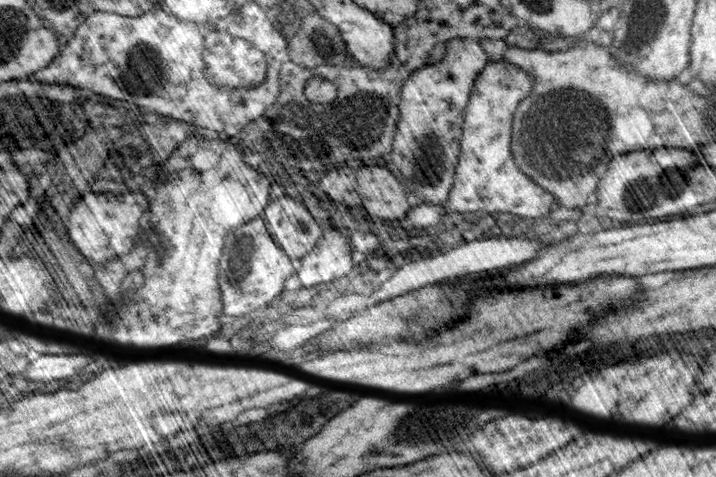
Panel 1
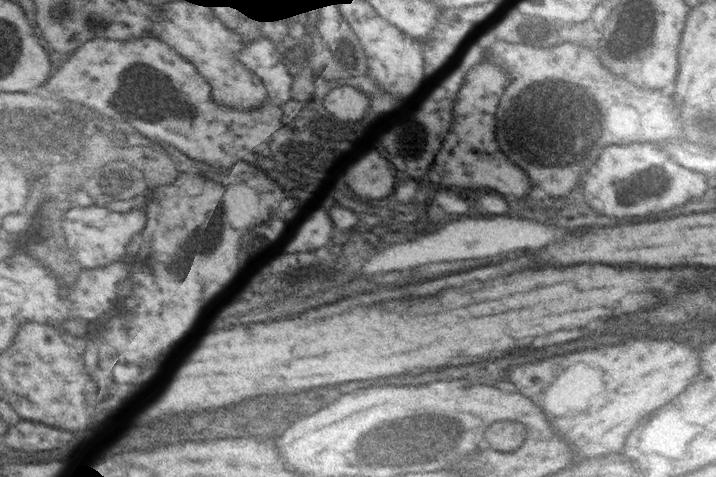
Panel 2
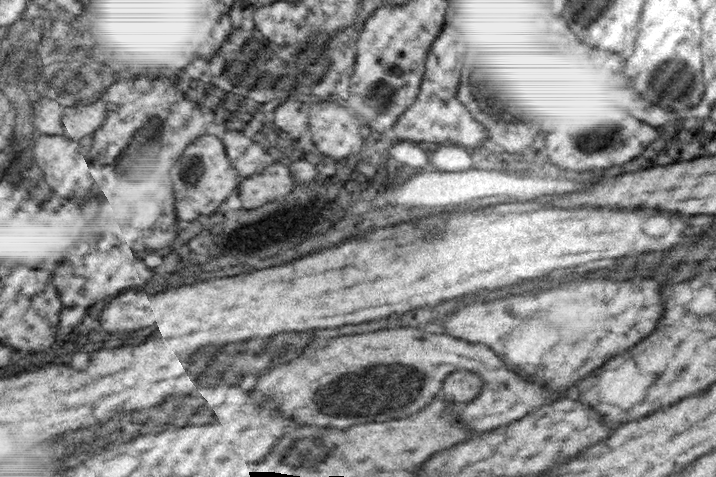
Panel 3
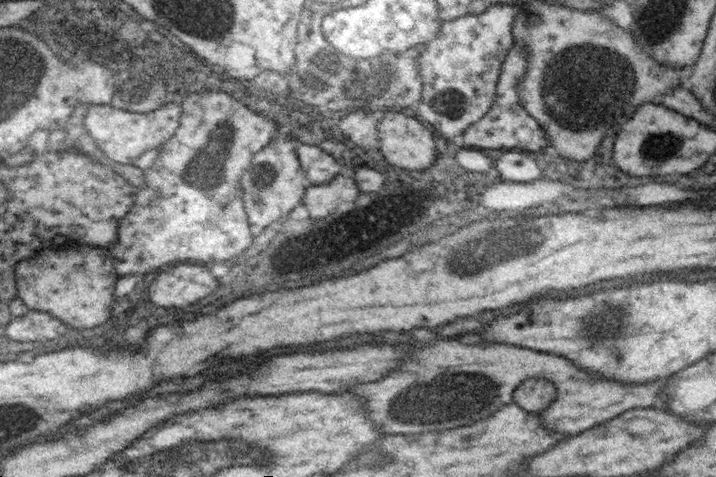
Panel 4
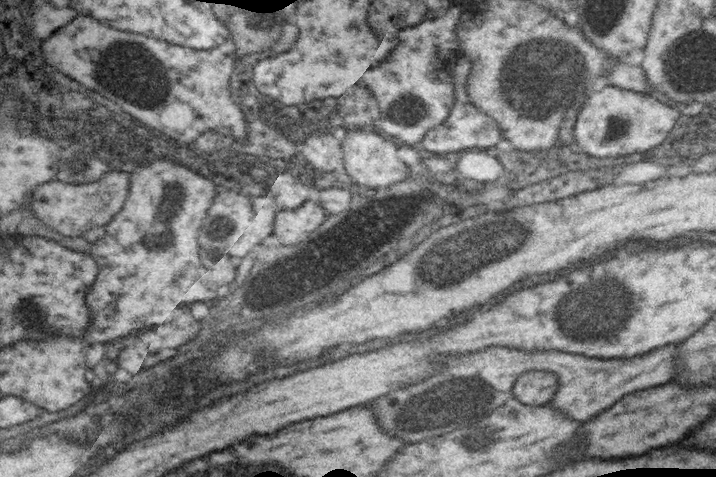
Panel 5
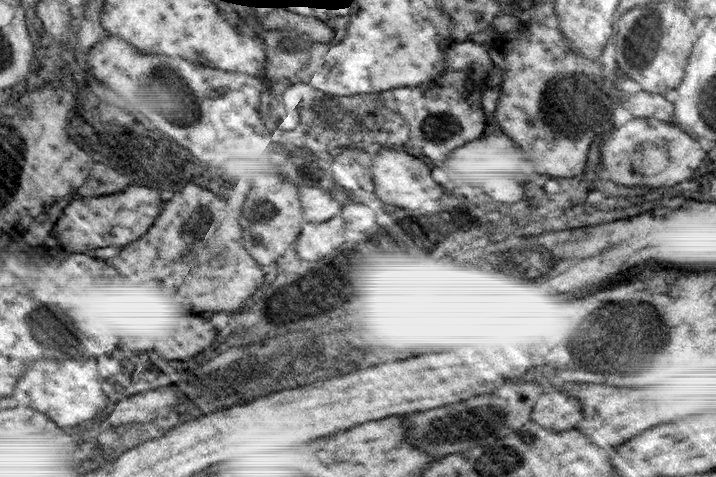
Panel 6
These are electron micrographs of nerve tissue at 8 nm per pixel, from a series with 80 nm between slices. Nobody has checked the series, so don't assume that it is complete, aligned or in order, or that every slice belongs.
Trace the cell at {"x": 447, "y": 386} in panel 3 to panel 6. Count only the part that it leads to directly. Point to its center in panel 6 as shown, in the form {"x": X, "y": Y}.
{"x": 557, "y": 413}

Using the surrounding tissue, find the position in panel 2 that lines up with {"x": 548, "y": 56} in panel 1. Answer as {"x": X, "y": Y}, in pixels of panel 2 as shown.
{"x": 539, "y": 50}

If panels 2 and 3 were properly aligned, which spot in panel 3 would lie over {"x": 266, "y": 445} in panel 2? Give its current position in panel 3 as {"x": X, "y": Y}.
{"x": 226, "y": 396}

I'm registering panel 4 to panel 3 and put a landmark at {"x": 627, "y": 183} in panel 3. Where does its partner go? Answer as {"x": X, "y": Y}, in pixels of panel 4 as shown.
{"x": 697, "y": 191}

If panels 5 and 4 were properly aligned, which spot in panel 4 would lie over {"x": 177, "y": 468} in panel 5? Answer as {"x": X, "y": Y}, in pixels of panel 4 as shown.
{"x": 174, "y": 427}

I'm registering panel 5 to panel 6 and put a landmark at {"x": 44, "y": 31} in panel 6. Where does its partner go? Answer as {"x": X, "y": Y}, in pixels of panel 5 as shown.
{"x": 8, "y": 22}

